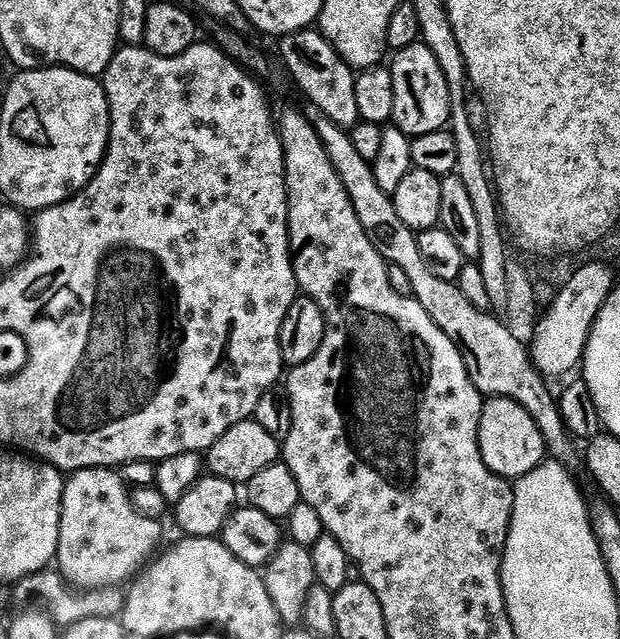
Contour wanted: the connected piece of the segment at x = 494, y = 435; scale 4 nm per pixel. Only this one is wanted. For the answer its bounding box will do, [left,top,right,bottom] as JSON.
[479,397,547,481]

